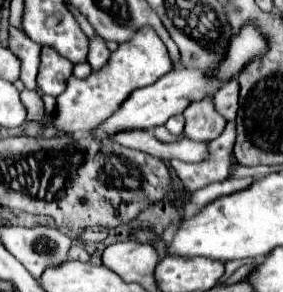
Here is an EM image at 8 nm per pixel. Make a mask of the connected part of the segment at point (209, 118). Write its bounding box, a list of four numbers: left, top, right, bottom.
[184,96,226,142]

